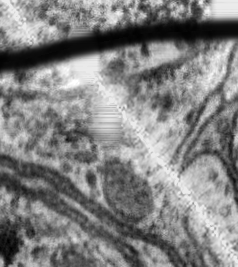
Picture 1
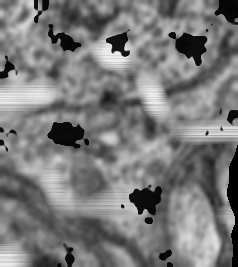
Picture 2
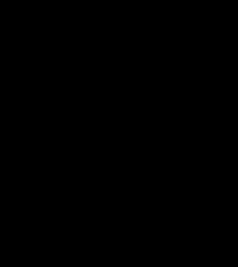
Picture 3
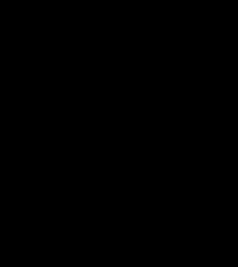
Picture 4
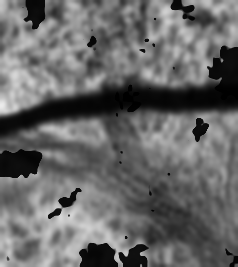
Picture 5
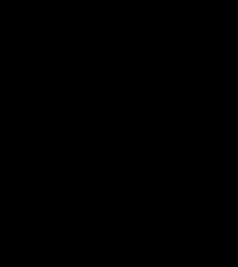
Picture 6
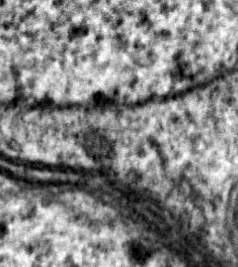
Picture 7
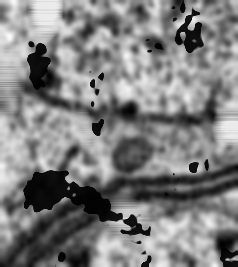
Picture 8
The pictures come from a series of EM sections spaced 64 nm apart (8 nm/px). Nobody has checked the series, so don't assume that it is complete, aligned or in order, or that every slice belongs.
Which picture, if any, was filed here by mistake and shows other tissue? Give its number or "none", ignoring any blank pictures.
none

